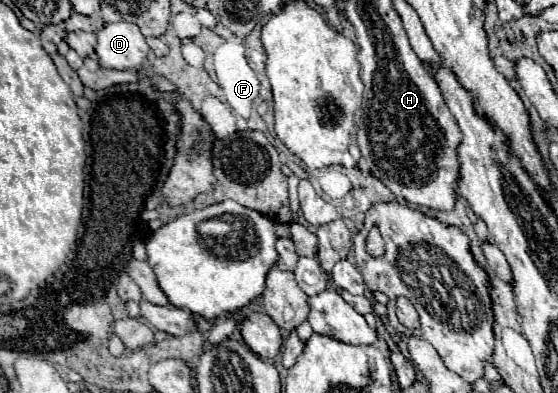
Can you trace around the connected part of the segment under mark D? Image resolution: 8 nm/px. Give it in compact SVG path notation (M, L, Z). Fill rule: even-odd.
M122 20L114 24L104 24L96 32L96 36L96 54L100 64L106 68L138 70L144 64L146 54L150 50L146 38L134 22Z

